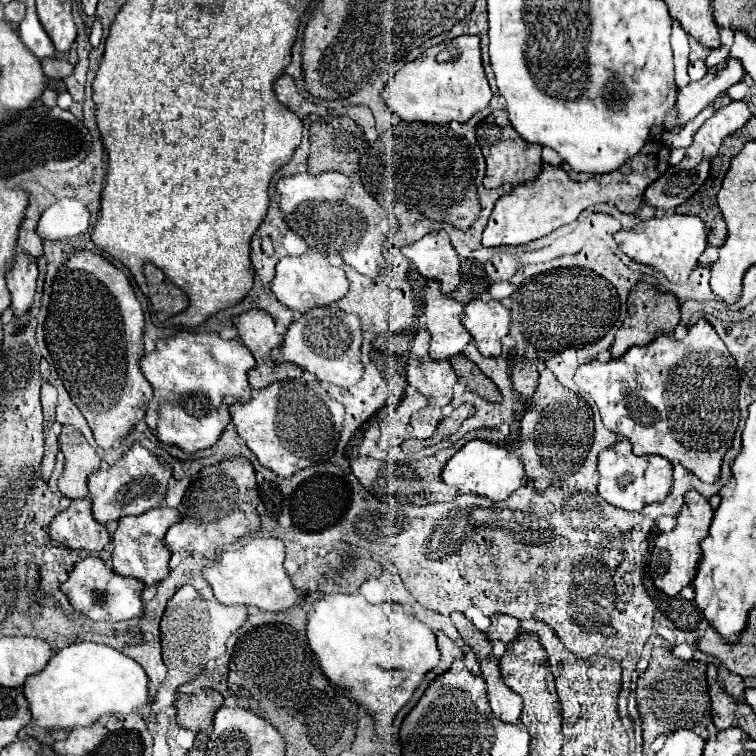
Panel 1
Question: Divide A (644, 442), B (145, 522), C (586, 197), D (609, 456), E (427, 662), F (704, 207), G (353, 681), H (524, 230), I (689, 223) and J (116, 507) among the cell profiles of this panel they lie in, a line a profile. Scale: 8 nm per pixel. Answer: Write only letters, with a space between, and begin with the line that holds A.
A
B
C H
D
E G
F
I
J

